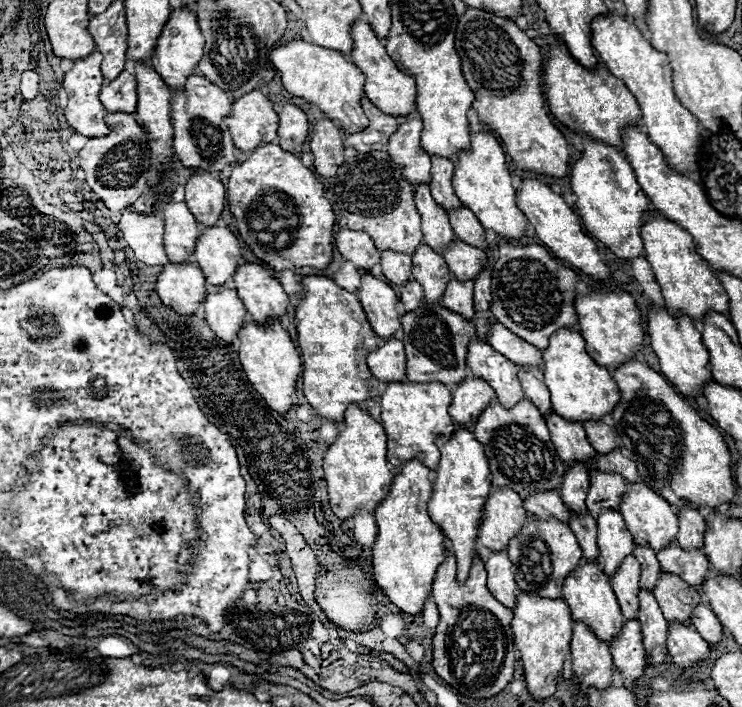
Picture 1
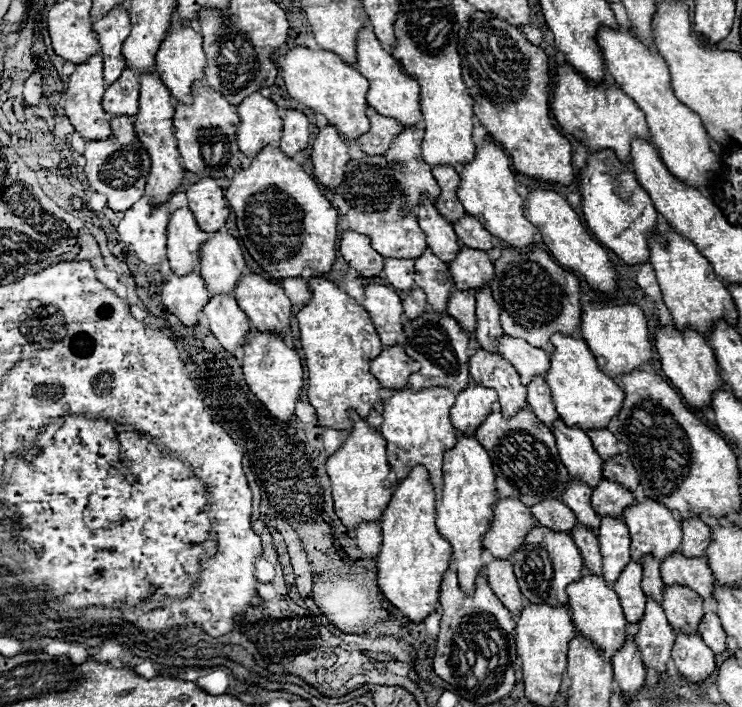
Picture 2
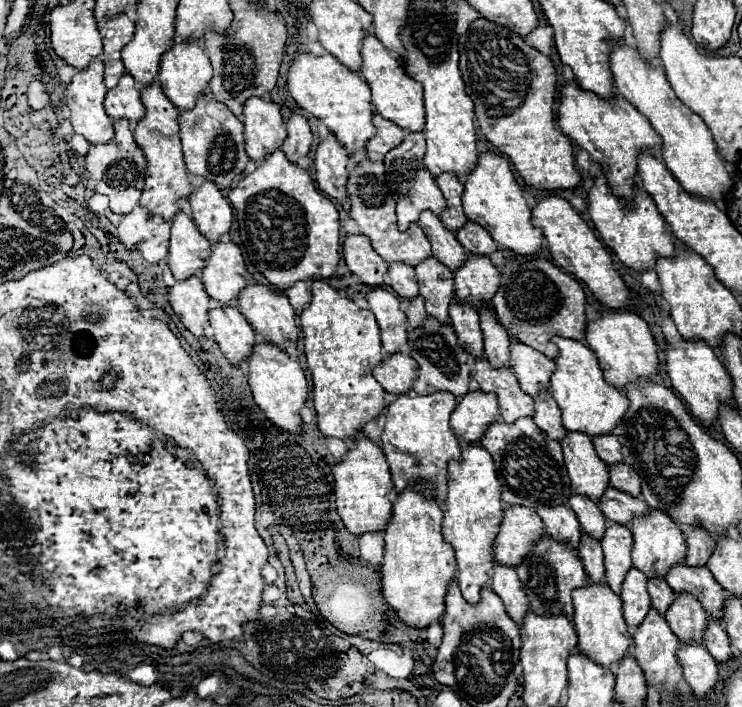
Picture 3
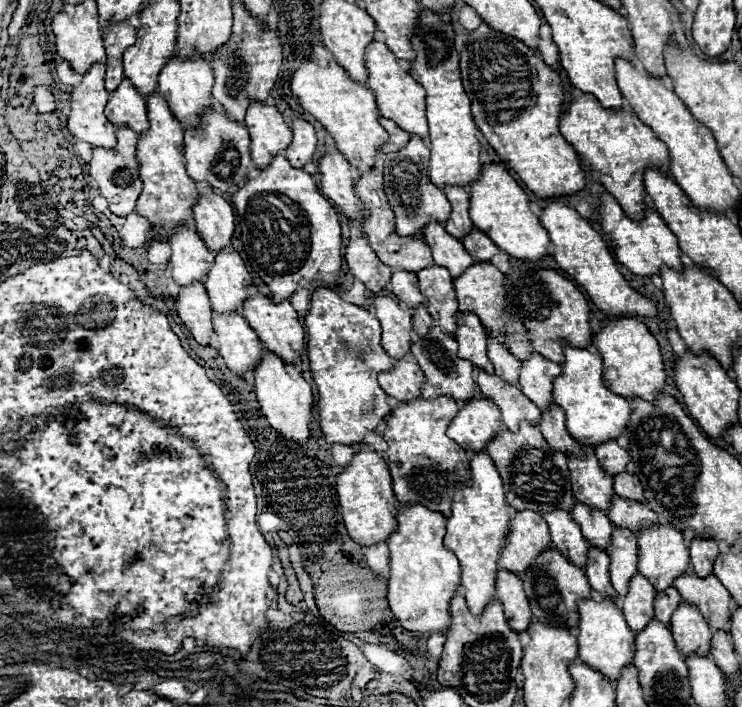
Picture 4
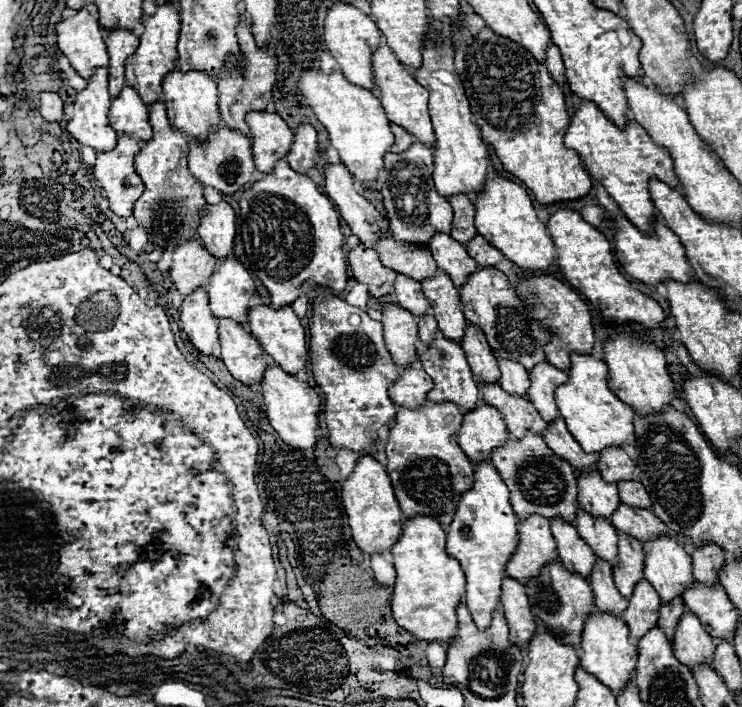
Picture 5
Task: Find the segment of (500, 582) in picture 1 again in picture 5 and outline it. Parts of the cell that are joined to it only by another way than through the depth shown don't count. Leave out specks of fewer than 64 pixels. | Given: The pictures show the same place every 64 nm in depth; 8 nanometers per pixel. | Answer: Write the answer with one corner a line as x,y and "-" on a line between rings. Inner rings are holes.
504,578
502,582
502,608
510,626
510,640
520,650
526,650
530,644
530,636
538,628
532,616
532,608
526,596
526,586
512,578

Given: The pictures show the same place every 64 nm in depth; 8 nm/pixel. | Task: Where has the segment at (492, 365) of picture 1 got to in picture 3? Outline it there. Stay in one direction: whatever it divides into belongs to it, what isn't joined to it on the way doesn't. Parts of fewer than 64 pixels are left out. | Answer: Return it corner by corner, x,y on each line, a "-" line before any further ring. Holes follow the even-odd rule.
476,360
472,378
484,392
494,392
498,396
500,416
504,422
512,424
522,416
534,416
534,402
520,390
512,370
496,370
488,364
488,360

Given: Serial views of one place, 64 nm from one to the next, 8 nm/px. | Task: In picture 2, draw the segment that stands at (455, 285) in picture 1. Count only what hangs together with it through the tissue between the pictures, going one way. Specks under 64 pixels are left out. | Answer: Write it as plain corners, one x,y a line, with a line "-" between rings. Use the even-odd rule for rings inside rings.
452,290
448,298
448,308
446,308
446,312
454,316
454,320
458,320
462,330
468,332
470,336
476,334
476,298
474,294
476,292

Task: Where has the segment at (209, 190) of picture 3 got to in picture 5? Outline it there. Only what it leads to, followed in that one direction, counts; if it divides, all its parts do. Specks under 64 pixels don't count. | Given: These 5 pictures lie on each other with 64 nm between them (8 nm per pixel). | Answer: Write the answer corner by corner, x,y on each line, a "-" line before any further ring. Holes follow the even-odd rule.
208,204
208,212
202,216
200,238
204,240
204,248
218,260
224,260
230,256
236,236
236,212
230,208
230,204

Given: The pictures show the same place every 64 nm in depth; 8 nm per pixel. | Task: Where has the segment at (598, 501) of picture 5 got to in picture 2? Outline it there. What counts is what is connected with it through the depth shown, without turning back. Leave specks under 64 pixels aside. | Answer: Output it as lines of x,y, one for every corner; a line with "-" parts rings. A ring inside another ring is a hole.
558,420
554,422
554,436
560,458
570,476
590,488
596,488
598,480
604,478
604,460
594,452
588,434
578,428
568,428
566,424
562,424
562,420

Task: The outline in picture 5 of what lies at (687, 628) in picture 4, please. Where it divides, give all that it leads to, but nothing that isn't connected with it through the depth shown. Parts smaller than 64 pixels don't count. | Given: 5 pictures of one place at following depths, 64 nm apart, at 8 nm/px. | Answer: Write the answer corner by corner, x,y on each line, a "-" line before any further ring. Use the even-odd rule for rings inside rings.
690,610
680,616
678,630
674,634
674,654
692,672
698,664
710,664
714,658
714,638
704,630
702,622

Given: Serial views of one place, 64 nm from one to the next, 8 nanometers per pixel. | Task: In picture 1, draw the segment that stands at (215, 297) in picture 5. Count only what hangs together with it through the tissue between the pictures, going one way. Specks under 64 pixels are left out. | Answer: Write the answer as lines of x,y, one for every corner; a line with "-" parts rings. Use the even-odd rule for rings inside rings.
226,226
206,228
196,242
194,258
202,268
206,282
212,286
230,284
238,264
244,262
240,256
238,238

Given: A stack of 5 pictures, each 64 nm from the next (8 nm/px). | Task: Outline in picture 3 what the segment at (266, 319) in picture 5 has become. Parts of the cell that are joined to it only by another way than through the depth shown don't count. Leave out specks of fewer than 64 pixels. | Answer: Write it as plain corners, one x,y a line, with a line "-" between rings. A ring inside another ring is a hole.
248,284
240,292
238,308
246,316
246,320
252,324
252,328
258,332
258,336
262,336
264,342
270,342
284,352
288,352
292,346
296,346
296,340
298,340
296,314
294,314
294,308
290,306
288,298
282,296
280,292
270,290
266,286
258,286
258,284

